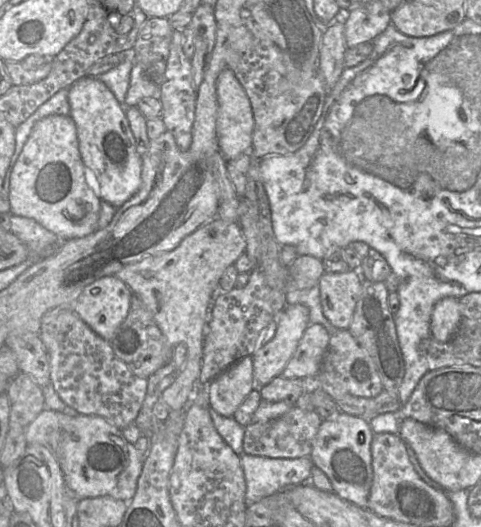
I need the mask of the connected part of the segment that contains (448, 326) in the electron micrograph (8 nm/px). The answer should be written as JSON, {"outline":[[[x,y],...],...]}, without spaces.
{"outline":[[[446,297],[438,301],[432,311],[431,336],[440,341],[450,340],[460,323],[459,301],[455,297]]]}

